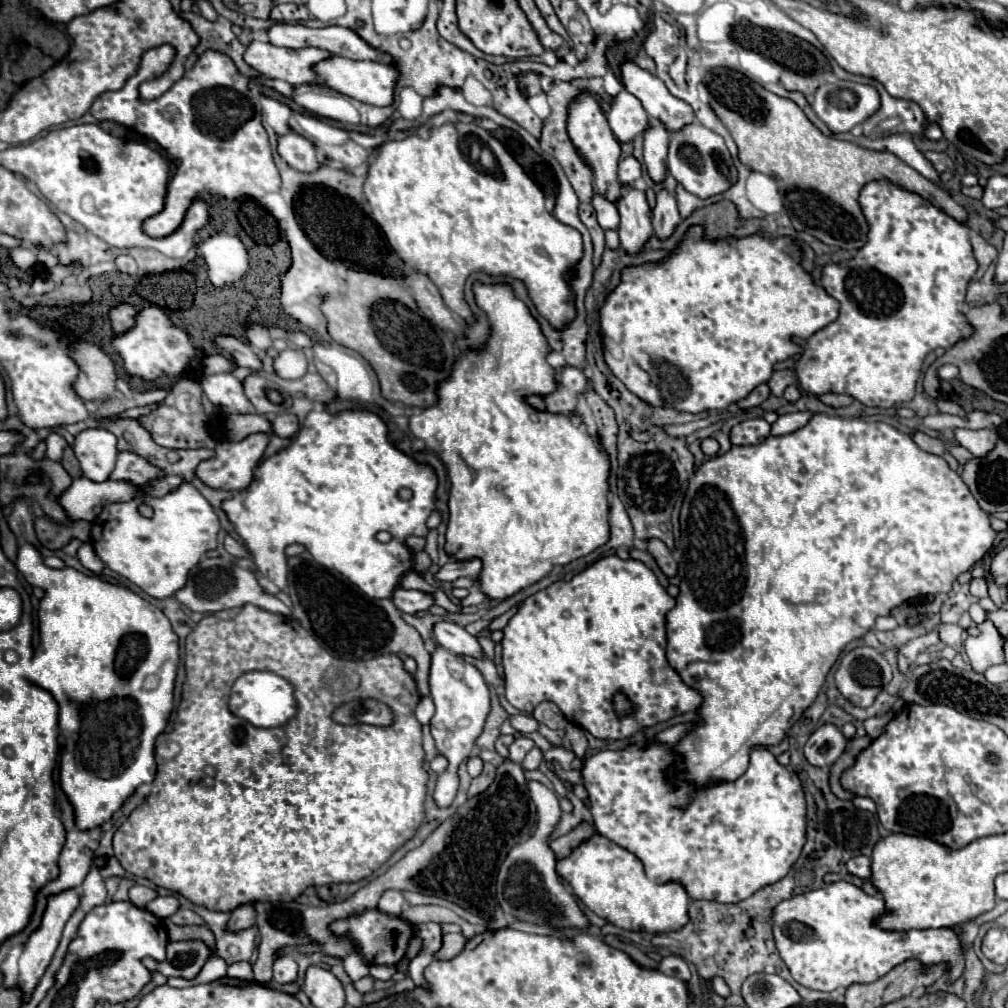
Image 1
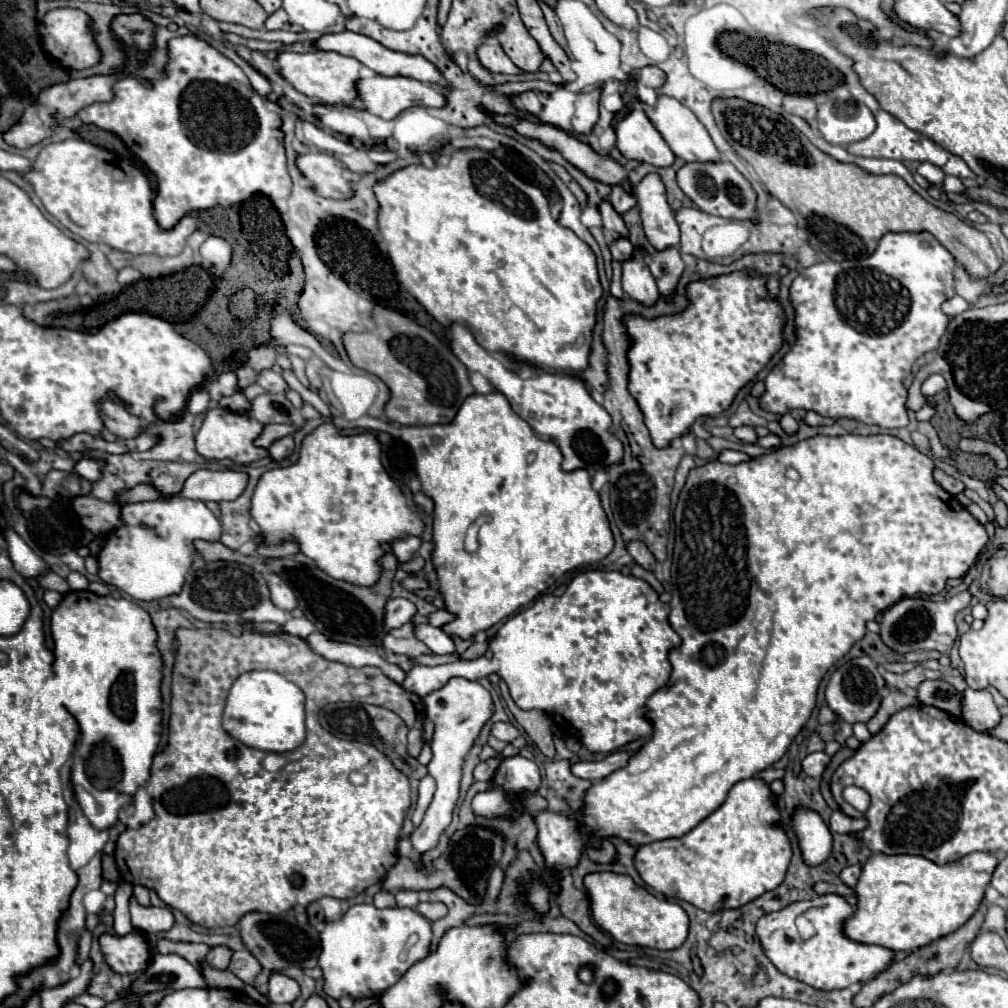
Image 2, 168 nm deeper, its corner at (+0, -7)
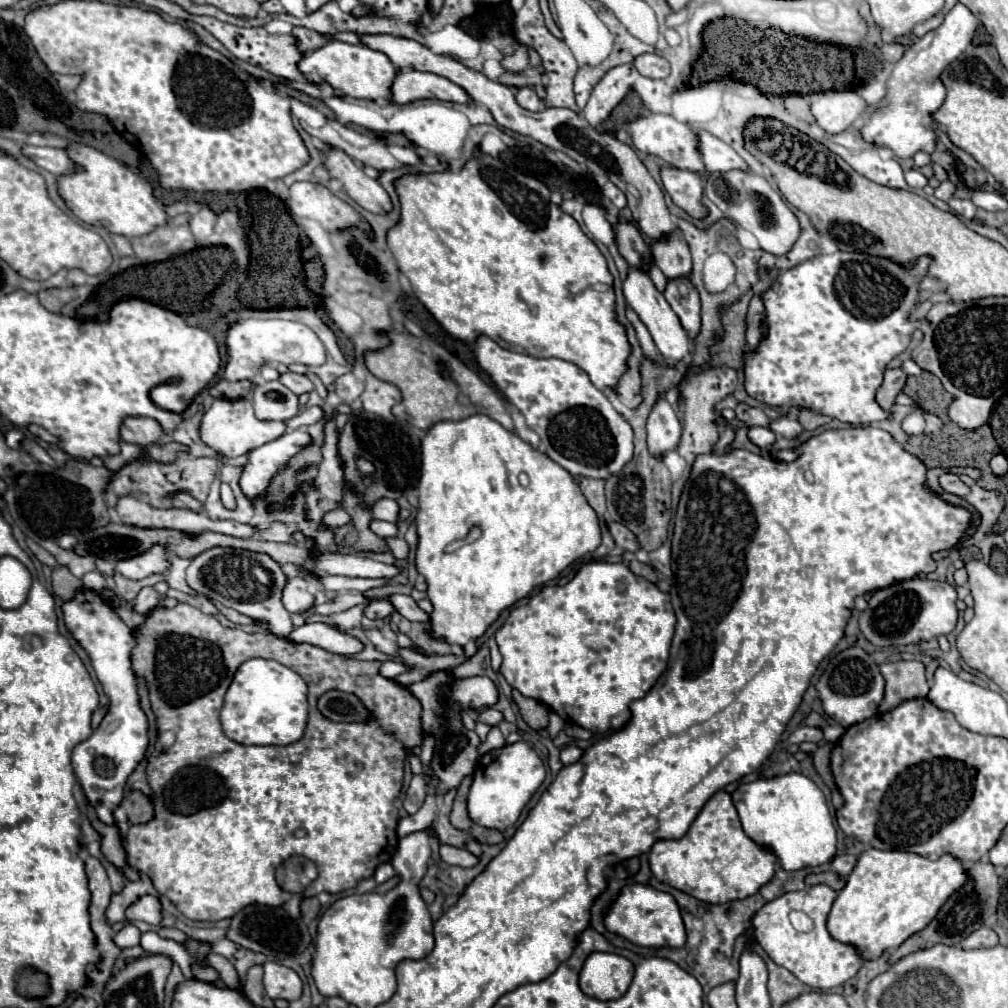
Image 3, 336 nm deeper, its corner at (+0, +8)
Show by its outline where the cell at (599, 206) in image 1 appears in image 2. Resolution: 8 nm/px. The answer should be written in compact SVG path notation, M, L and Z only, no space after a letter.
M611 239L609 249L611 249L613 259L617 259L617 261L625 261L633 255L633 245L629 239Z

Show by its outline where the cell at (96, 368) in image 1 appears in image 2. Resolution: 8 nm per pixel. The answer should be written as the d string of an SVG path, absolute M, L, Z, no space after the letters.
M101 399L99 401L99 415L105 423L105 427L117 435L117 437L135 437L143 429L143 421L131 415L125 405L111 401L111 399Z

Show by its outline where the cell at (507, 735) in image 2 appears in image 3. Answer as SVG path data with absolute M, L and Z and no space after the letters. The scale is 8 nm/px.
M485 708L485 710L479 714L479 722L489 724L489 726L497 726L501 720L503 720L503 714L497 712L495 708Z

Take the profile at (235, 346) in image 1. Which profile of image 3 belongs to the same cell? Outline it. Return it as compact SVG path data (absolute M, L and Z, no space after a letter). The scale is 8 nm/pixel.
M287 372L287 374L281 374L279 378L281 384L285 384L291 392L295 392L297 396L299 394L305 394L305 392L311 392L313 390L313 384L307 376L301 376L301 374L295 374L295 372Z

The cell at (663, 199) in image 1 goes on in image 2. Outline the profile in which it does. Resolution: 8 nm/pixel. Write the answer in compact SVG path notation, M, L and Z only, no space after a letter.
M667 247L665 251L653 251L649 269L653 277L657 279L657 287L661 295L669 295L675 289L679 275L683 273L683 267L685 263L681 259L679 247Z

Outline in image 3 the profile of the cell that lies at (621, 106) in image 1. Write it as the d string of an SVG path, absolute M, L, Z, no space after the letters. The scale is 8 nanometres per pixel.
M649 114L645 118L637 118L635 122L629 124L629 134L633 138L633 146L637 150L645 152L645 154L655 154L661 160L665 160L667 164L677 166L677 168L705 170L705 164L703 164L701 154L699 154L699 136L697 136L697 132L691 126L673 120L671 116Z

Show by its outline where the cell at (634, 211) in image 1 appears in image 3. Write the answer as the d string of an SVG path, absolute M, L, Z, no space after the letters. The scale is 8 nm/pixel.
M629 268L629 276L623 284L623 294L627 298L627 304L637 312L637 316L641 318L641 322L647 326L647 330L651 332L655 346L661 354L661 358L665 360L665 364L669 368L673 368L675 364L679 364L689 352L691 352L691 342L677 318L677 314L671 310L669 302L665 300L665 296L655 288L655 284L651 282L649 274L639 270L639 268Z

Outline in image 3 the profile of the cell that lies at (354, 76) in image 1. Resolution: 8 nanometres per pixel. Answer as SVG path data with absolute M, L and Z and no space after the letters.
M401 70L391 90L395 104L411 104L415 100L443 100L457 104L469 102L469 94L461 86L431 72Z

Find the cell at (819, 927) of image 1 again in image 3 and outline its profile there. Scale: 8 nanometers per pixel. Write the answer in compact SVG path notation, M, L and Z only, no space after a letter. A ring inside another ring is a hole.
M817 884L799 892L787 892L781 898L765 904L755 916L753 916L753 926L755 926L755 938L759 946L765 950L765 954L779 966L787 968L791 974L795 974L803 984L815 988L815 990L829 990L837 988L849 978L857 974L857 970L863 964L863 958L853 950L853 946L835 942L829 932L827 932L827 916L831 910L831 904L835 900L835 890ZM791 910L803 910L807 916L813 918L815 928L811 932L797 932L791 922L789 922L789 912Z

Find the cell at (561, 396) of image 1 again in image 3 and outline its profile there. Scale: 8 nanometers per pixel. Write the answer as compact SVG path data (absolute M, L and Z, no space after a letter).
M487 336L477 338L475 352L479 366L525 416L527 426L539 434L545 450L553 450L553 458L569 474L607 480L633 458L633 430L629 422L593 386L585 370L557 358L533 358L505 350Z

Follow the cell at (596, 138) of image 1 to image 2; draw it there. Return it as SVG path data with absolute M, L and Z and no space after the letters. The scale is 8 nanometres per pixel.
M609 199L601 201L599 205L599 211L601 211L601 217L603 217L603 229L613 235L613 237L627 237L627 229L625 229L625 223L621 219L621 215L617 215L617 211L613 211L613 205L609 203Z

